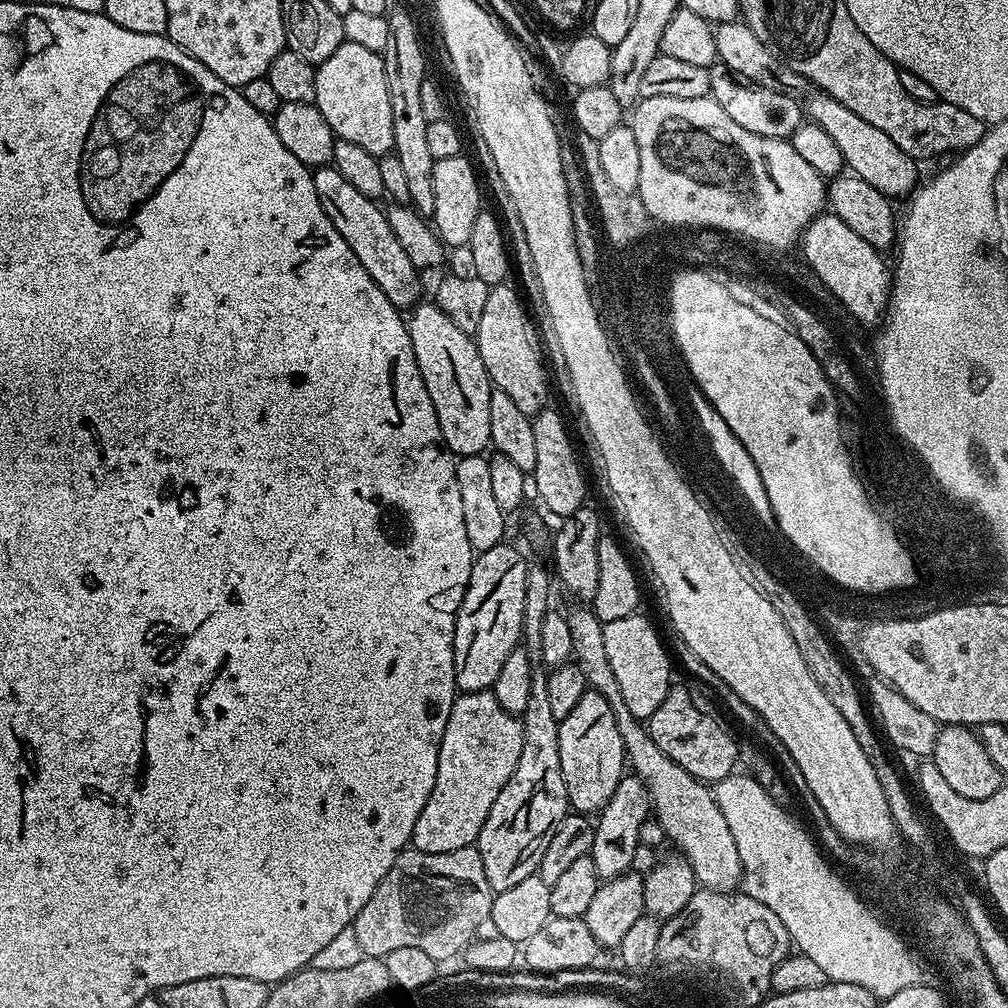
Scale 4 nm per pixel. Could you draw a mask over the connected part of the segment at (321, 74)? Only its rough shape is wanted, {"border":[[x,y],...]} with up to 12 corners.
{"border":[[345,40],[316,69],[339,139],[394,149],[381,53]]}

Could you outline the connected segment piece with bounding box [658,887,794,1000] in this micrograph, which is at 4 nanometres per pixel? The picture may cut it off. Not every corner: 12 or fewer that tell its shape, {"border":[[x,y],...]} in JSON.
{"border":[[740,890],[695,892],[661,923],[658,950],[771,989],[793,944]]}

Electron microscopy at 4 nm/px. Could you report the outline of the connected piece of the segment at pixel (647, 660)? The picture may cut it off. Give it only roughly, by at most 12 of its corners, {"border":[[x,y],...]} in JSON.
{"border":[[614,618],[602,639],[630,714],[644,722],[674,680],[655,626]]}

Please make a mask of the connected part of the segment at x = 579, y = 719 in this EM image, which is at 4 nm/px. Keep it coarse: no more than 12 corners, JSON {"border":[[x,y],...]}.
{"border":[[591,690],[560,721],[569,805],[598,814],[626,775],[614,710]]}

